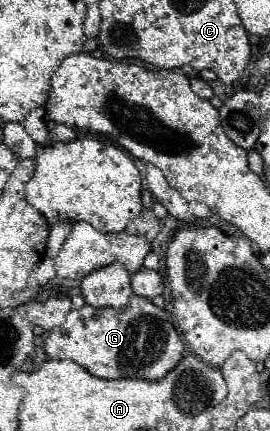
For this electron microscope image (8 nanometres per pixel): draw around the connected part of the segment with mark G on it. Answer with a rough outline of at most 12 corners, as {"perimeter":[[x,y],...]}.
{"perimeter":[[131,296],[85,304],[49,358],[99,378],[159,380],[183,358],[171,314]]}

